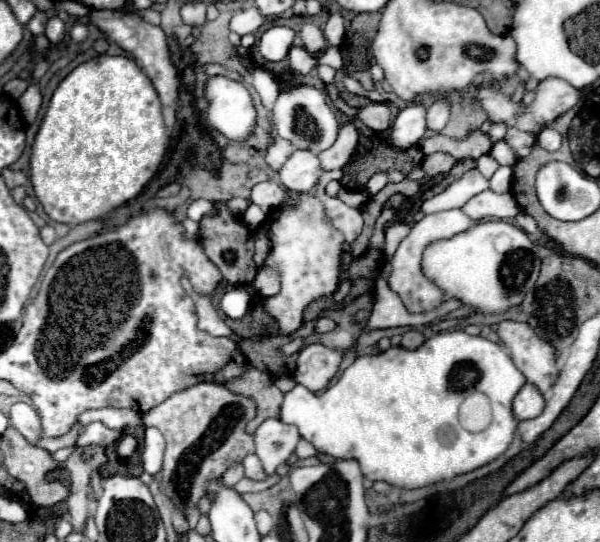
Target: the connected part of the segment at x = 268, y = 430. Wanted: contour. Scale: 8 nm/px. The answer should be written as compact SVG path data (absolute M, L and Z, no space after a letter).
M265 419L255 431L255 453L259 455L263 469L265 461L285 463L287 457L295 451L299 441L299 433L293 425L285 425L279 419Z

